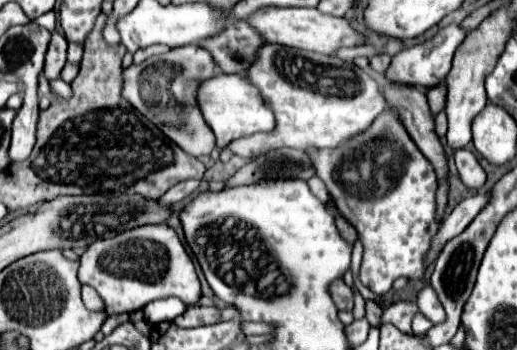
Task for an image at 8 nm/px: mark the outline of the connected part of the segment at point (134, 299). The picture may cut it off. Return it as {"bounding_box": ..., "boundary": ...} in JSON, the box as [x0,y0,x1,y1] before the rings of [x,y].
{"bounding_box":[79,225,201,313],"boundary":[[[145,225],[111,239],[99,239],[81,255],[79,281],[91,285],[105,301],[107,313],[131,313],[165,297],[179,297],[185,305],[197,305],[201,283],[191,257],[169,225]]]}

